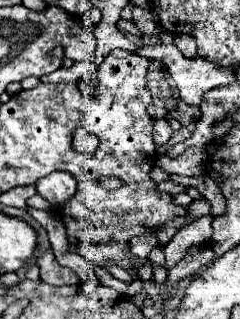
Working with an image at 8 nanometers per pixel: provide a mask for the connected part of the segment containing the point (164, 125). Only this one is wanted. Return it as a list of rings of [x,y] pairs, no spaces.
[[[160,117],[156,119],[156,125],[154,125],[154,141],[156,141],[156,147],[158,145],[164,145],[172,135],[172,127],[170,127],[170,121],[168,117]]]

